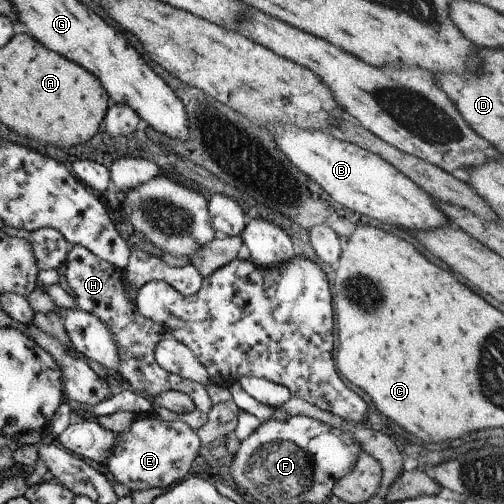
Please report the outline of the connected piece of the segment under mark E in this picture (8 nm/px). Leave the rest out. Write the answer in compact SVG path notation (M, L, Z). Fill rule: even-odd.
M151 413L135 417L129 430L119 434L105 465L115 482L126 486L129 492L155 486L165 488L175 480L186 478L189 464L200 453L199 437L184 421L164 422Z

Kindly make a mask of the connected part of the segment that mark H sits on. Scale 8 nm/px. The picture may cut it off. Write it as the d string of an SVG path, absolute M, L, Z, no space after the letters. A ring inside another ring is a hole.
M72 245L67 251L63 263L65 265L63 276L65 276L69 290L73 292L74 308L98 318L110 332L110 338L114 342L118 358L115 371L119 379L145 397L153 397L167 391L181 391L190 396L196 408L205 412L206 415L212 405L205 393L204 386L165 372L155 362L154 348L157 342L166 335L165 330L151 320L143 318L124 291L124 288L127 287L128 291L136 292L146 282L163 281L172 285L182 295L192 295L199 290L202 281L201 273L196 270L195 266L188 262L183 267L169 267L158 257L131 249L125 268L120 269L97 258L81 245Z

